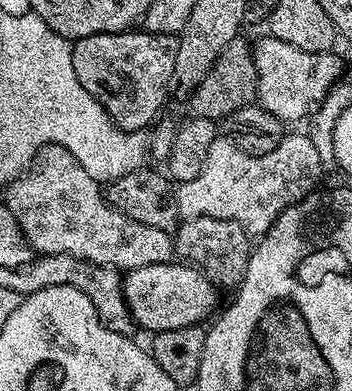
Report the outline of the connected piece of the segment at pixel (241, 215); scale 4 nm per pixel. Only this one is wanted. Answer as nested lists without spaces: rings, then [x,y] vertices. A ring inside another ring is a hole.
[[[308,134],[301,136],[282,135],[279,146],[271,154],[252,156],[227,138],[211,142],[207,162],[203,162],[203,171],[191,182],[177,184],[175,195],[177,209],[182,218],[227,218],[239,222],[250,237],[260,238],[279,218],[283,210],[300,202],[304,196],[318,187],[323,165],[319,150]]]

